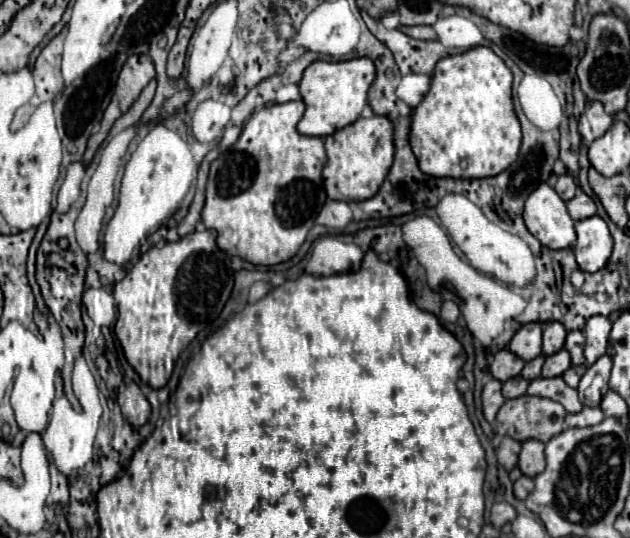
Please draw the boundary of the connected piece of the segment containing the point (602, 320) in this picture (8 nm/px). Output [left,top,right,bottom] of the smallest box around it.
[584,315,612,365]

